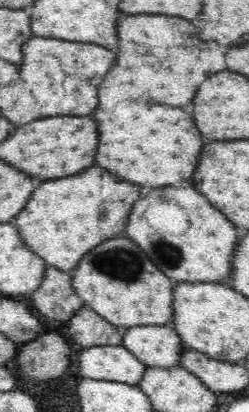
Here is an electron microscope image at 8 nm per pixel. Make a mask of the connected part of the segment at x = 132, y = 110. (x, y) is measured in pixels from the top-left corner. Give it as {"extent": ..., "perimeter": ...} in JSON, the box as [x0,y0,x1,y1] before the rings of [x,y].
{"extent":[92,100,202,186],"perimeter":[[[140,100],[120,102],[116,110],[108,112],[100,106],[92,114],[98,124],[98,152],[96,166],[106,168],[120,180],[130,180],[132,184],[148,186],[168,186],[168,184],[188,184],[186,178],[192,176],[198,164],[198,152],[202,150],[202,138],[194,120],[182,108],[150,104]]]}

